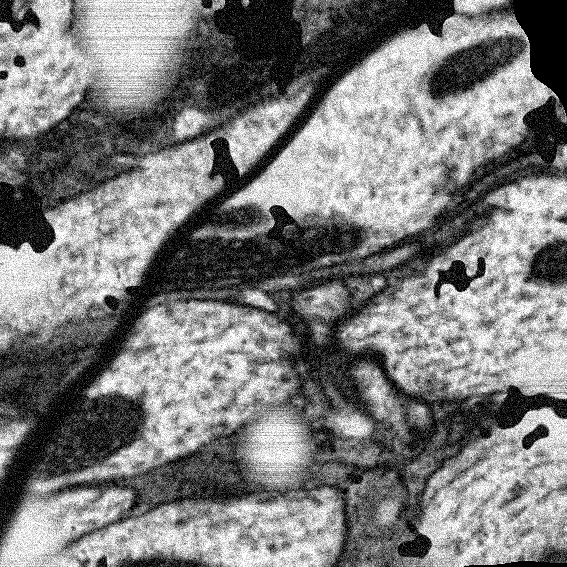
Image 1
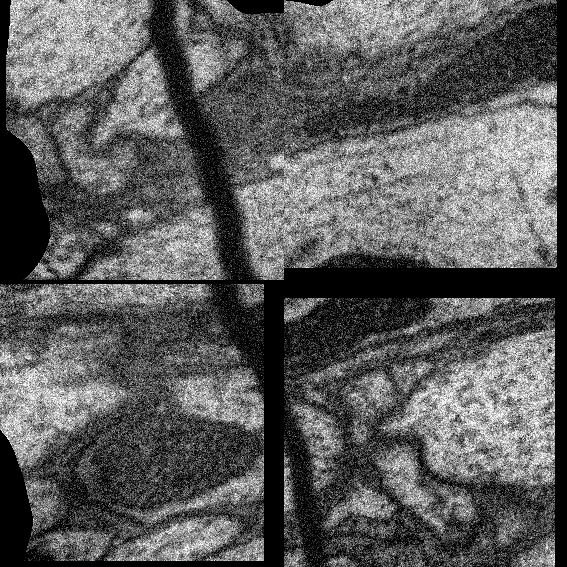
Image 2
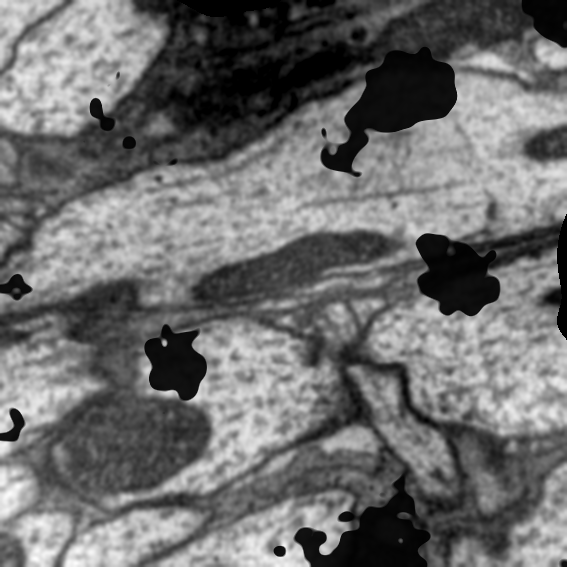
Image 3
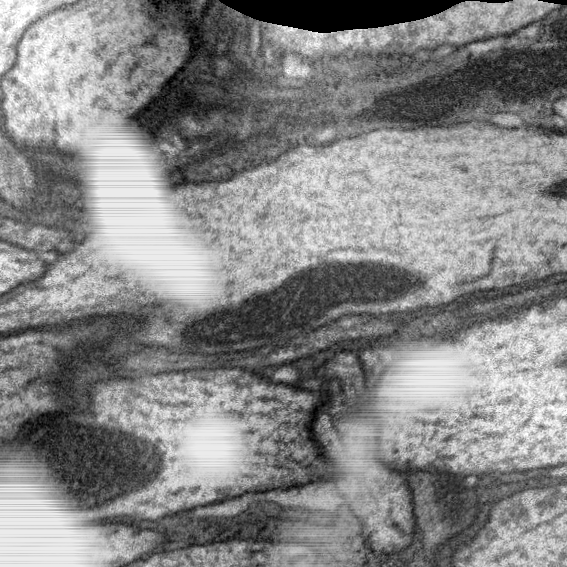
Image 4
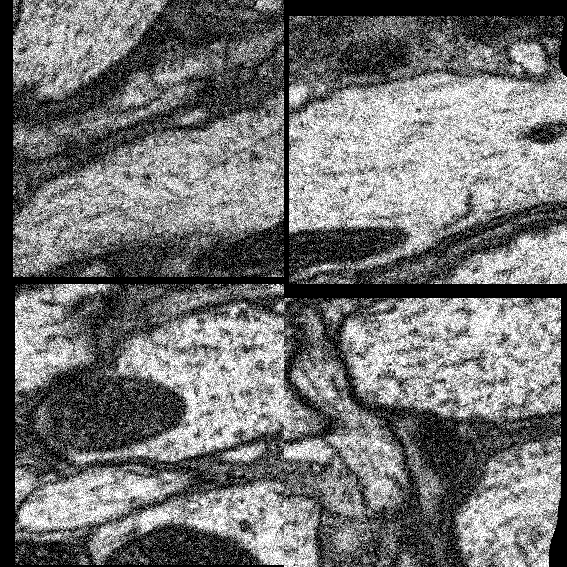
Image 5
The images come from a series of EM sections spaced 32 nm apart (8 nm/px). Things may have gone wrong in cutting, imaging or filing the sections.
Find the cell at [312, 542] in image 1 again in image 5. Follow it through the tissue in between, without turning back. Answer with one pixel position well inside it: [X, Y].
[223, 551]

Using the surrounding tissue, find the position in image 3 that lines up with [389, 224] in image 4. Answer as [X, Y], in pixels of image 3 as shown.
[387, 192]

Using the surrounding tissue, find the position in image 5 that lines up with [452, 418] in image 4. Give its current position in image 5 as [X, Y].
[430, 362]

